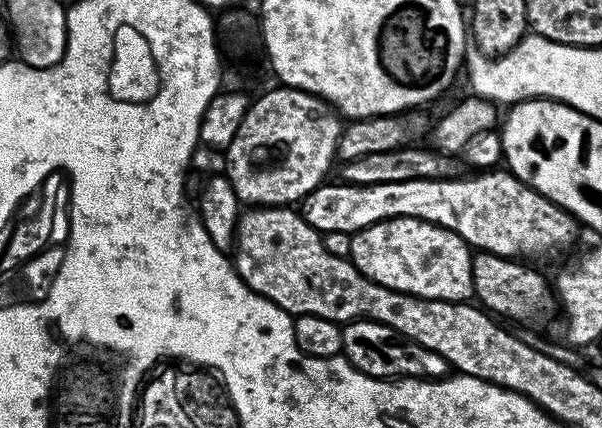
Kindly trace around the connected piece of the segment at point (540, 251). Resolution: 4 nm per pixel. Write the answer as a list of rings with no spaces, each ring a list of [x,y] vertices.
[[[491,170],[489,173],[478,173],[475,179],[442,179],[443,177],[419,177],[407,179],[405,177],[395,179],[393,183],[377,183],[367,187],[351,187],[351,184],[341,181],[323,182],[312,196],[312,202],[318,206],[319,232],[326,231],[350,231],[349,233],[361,233],[373,223],[383,223],[385,219],[423,219],[426,223],[437,223],[440,227],[446,227],[455,231],[471,248],[482,253],[500,255],[503,259],[515,261],[534,261],[530,259],[542,259],[561,247],[566,247],[574,239],[574,234],[580,230],[580,224],[569,211],[559,207],[545,199],[533,187],[526,186],[515,176],[505,170]]]

